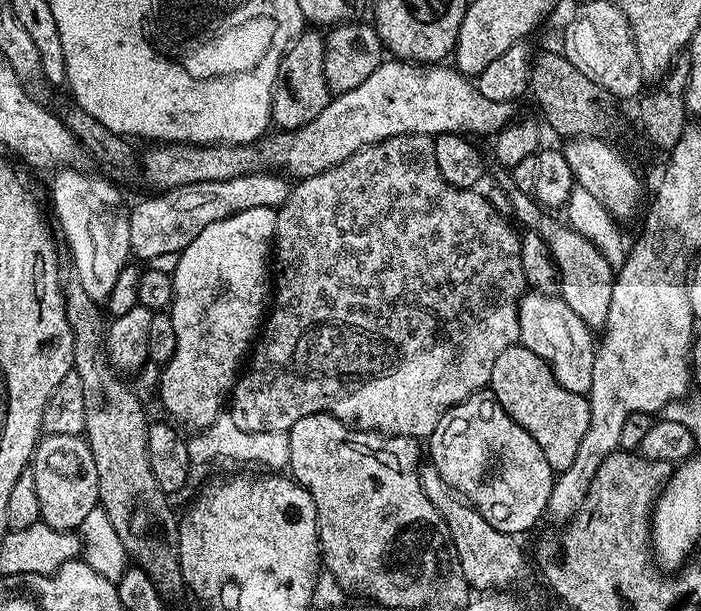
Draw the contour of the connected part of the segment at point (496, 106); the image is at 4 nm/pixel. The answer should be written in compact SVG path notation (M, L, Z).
M395 58L385 59L384 63L362 82L362 86L354 86L354 90L341 92L333 95L328 101L326 110L314 118L304 128L297 128L295 132L277 131L273 140L261 138L254 144L173 144L167 146L152 146L148 153L142 156L142 176L153 184L153 189L167 190L169 188L181 188L194 182L206 182L207 180L229 180L242 174L251 172L266 172L275 170L289 177L303 178L322 174L353 156L355 152L361 152L363 148L369 148L371 144L382 142L386 138L395 136L440 136L443 132L458 132L471 134L473 137L495 134L517 115L517 105L511 100L506 102L494 102L490 98L482 98L482 94L476 89L475 83L469 77L457 72L455 67L445 66L437 62L427 66L421 66L415 62L405 62Z

